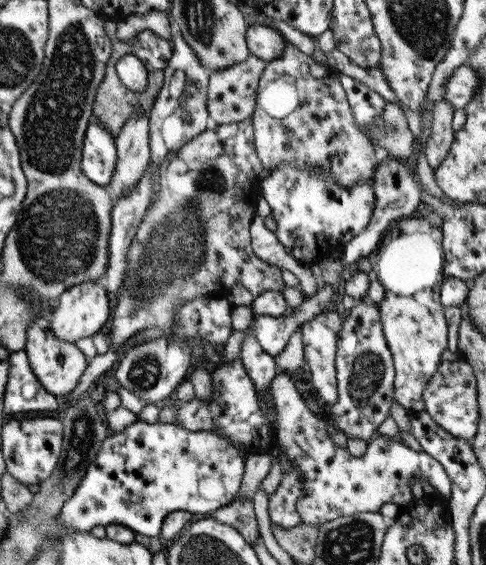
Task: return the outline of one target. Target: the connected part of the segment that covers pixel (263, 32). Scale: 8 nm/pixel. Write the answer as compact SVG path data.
M251 24L246 26L245 43L251 56L268 62L282 52L285 41L273 27Z

